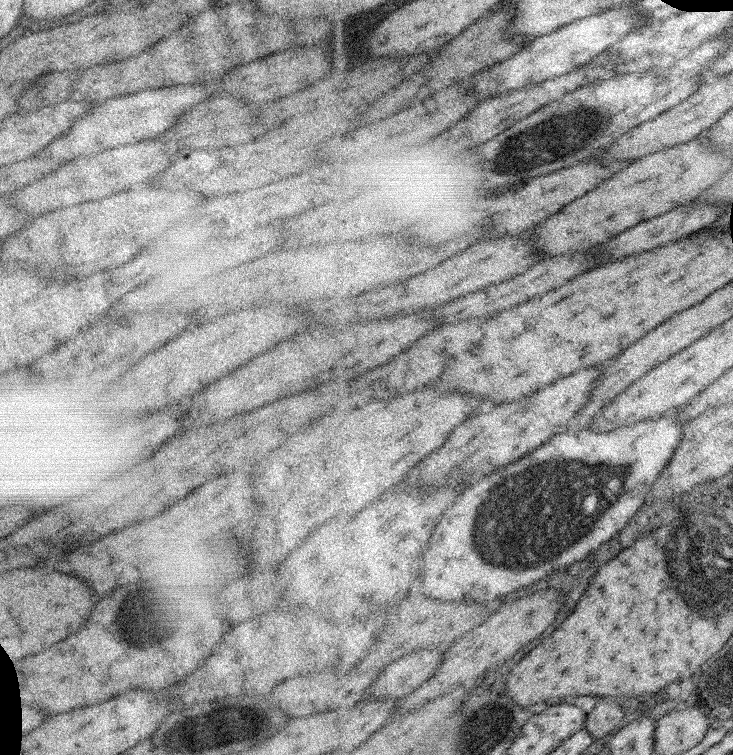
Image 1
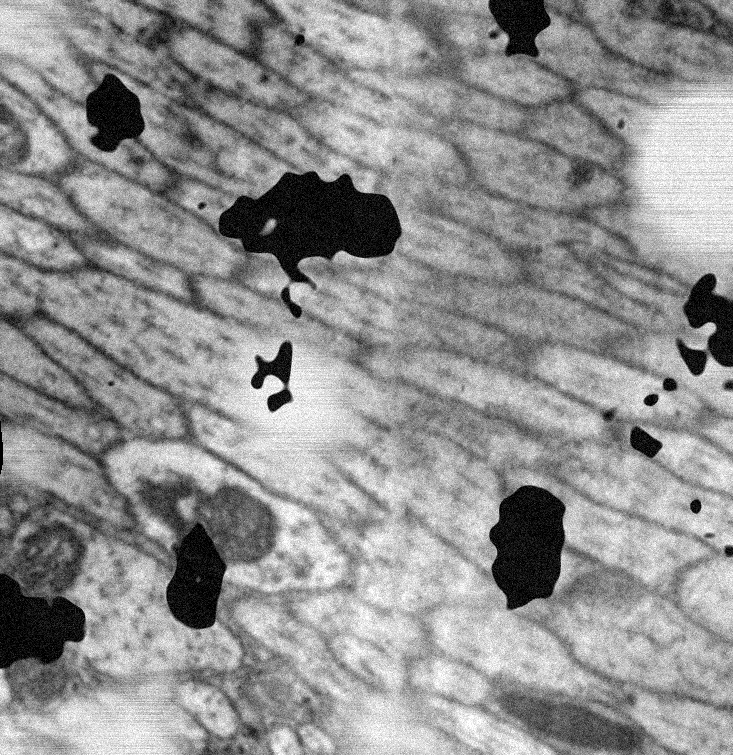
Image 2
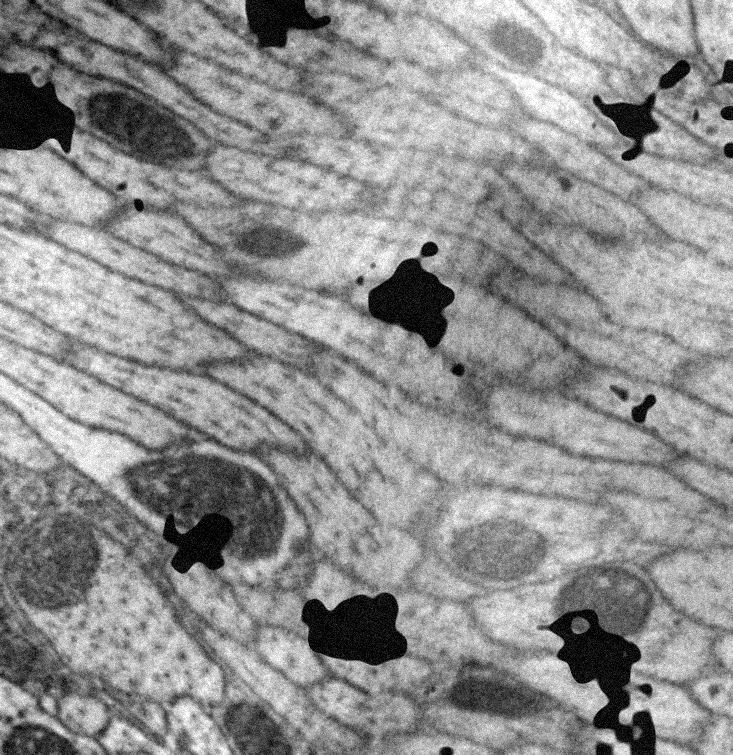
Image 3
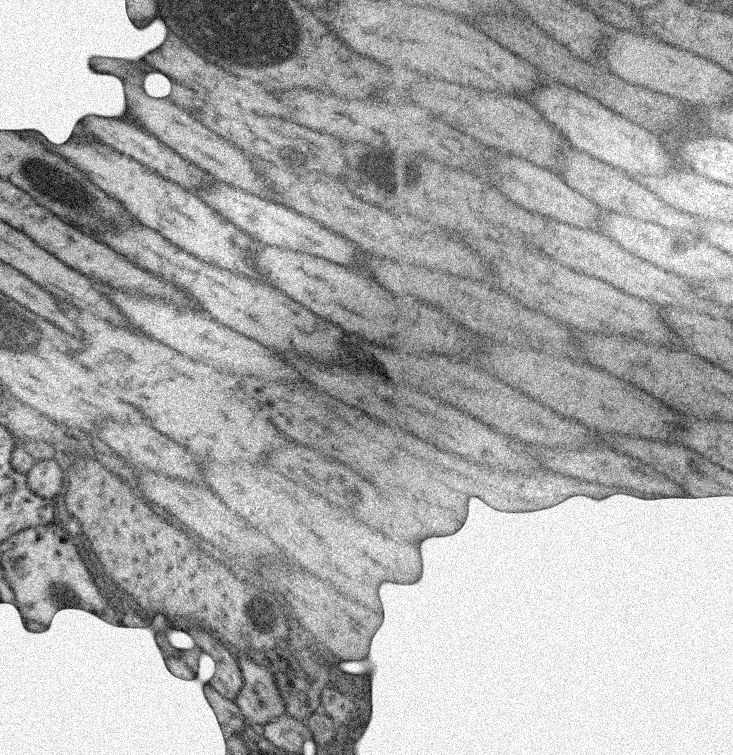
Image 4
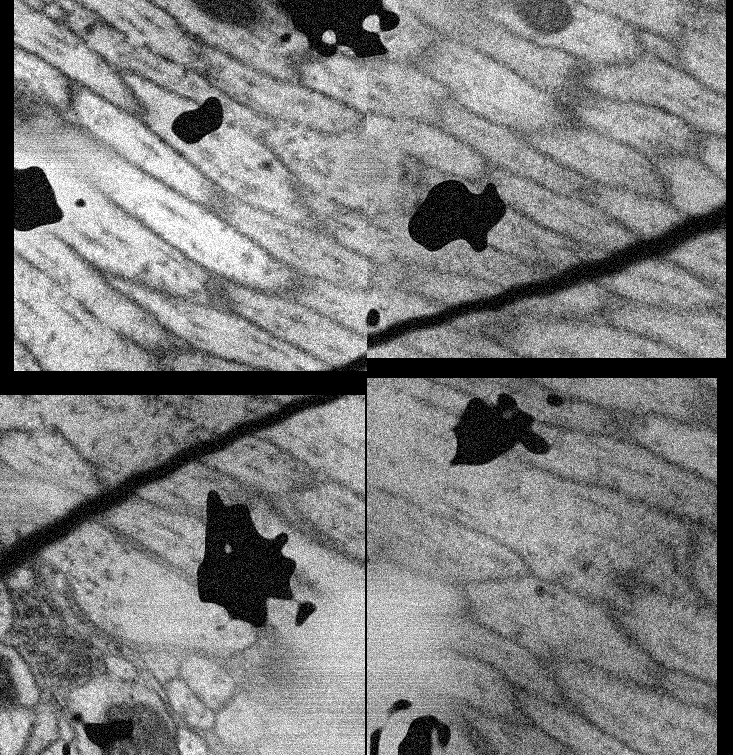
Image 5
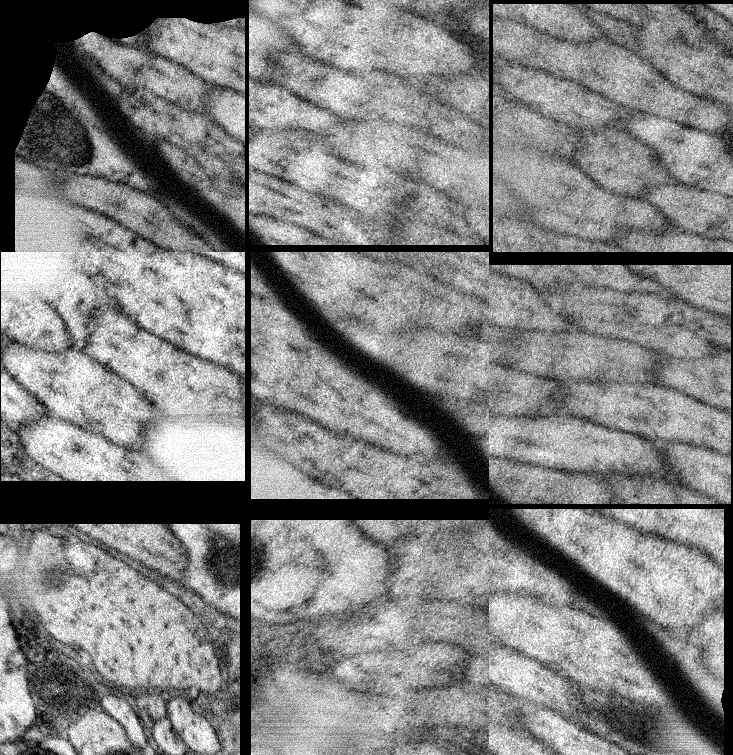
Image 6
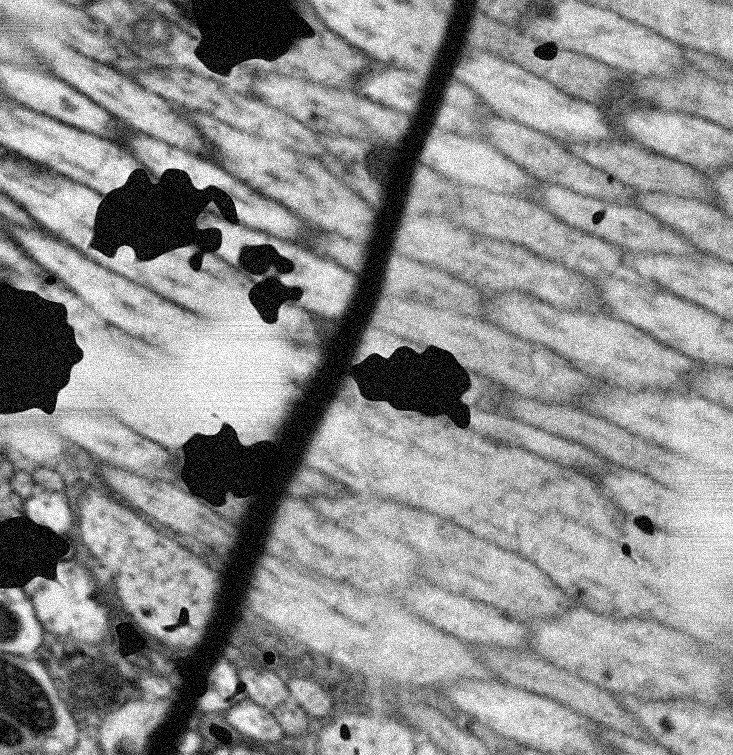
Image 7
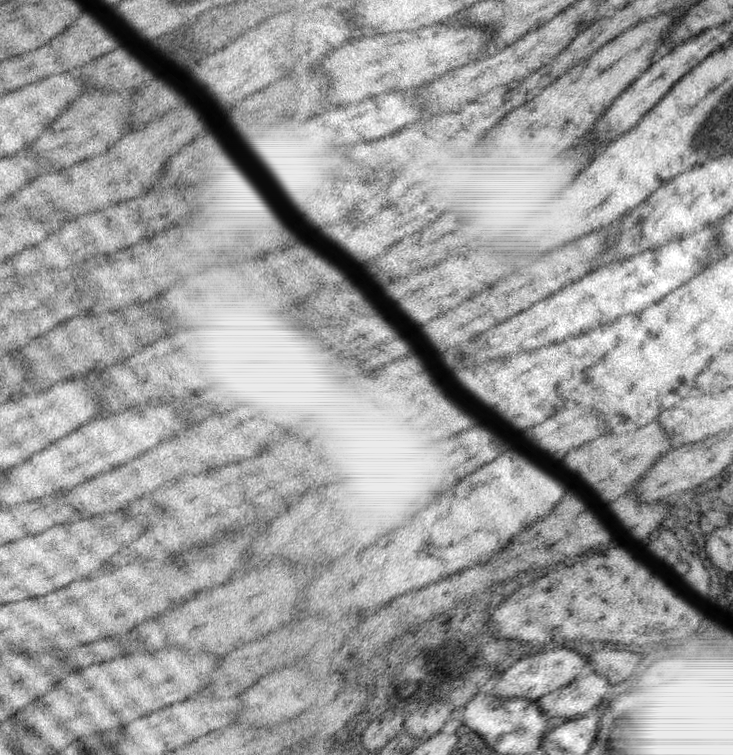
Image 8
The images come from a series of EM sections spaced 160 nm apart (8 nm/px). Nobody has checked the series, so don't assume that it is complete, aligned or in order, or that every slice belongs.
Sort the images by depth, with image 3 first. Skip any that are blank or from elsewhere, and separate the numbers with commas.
3, 1, 2, 6, 8, 5, 7, 4

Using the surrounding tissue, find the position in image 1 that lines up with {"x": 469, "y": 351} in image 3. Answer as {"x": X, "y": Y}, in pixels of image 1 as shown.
{"x": 265, "y": 347}

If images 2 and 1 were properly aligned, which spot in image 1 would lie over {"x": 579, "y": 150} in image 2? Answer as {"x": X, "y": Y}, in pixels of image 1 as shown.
{"x": 155, "y": 153}

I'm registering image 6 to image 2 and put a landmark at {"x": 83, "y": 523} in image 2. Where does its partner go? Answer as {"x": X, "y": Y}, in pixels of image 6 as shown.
{"x": 88, "y": 543}

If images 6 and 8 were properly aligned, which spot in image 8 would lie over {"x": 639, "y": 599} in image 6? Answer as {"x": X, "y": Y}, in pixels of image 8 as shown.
{"x": 83, "y": 569}

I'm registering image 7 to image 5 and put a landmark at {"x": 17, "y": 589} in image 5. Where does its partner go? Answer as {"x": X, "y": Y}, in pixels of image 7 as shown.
{"x": 46, "y": 611}

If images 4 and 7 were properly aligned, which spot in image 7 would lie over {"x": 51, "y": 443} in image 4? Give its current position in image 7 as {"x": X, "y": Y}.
{"x": 62, "y": 462}

